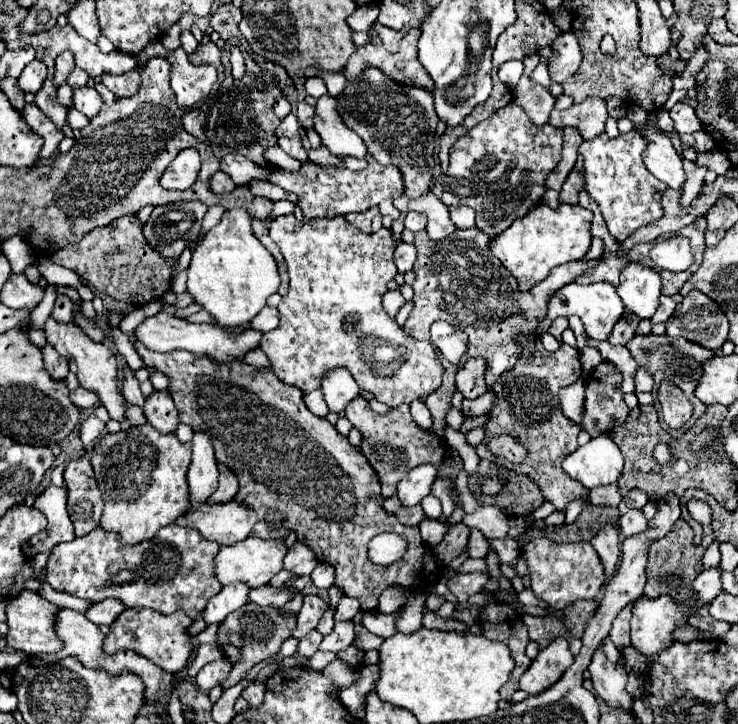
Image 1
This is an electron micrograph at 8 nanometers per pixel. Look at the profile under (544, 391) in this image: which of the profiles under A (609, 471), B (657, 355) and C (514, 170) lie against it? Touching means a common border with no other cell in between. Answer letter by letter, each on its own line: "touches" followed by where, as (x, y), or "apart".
A: touches (570, 475)
B: apart
C: apart

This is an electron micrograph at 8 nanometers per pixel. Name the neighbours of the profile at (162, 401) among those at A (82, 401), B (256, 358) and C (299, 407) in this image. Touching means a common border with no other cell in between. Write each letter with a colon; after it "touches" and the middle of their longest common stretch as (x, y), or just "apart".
A: apart
B: apart
C: touches (174, 405)

